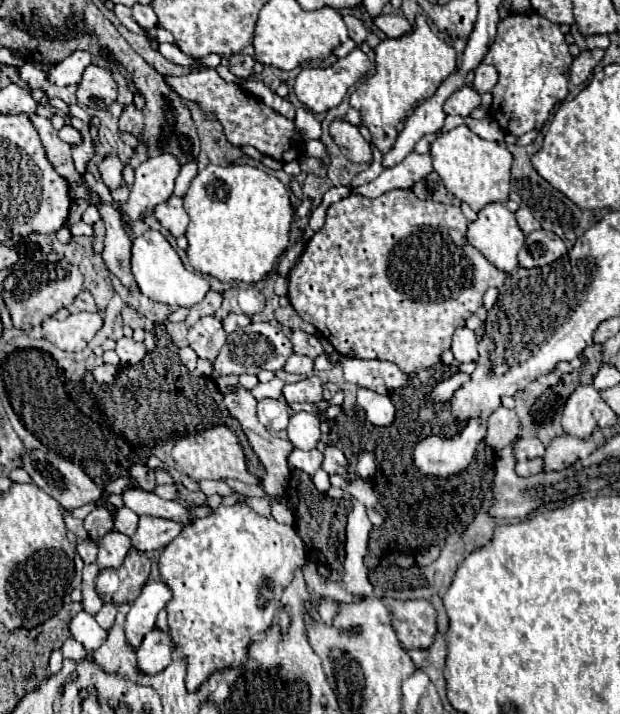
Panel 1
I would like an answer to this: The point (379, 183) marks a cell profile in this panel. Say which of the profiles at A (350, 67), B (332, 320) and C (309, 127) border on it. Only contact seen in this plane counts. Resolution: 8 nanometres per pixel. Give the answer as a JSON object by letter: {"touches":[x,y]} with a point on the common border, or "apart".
{"A":"apart","B":{"touches":[380,194]},"C":"apart"}

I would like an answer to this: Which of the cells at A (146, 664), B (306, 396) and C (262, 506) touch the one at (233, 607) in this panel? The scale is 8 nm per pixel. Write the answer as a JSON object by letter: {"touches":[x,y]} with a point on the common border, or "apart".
{"A":{"touches":[171,640]},"B":"apart","C":{"touches":[254,510]}}

